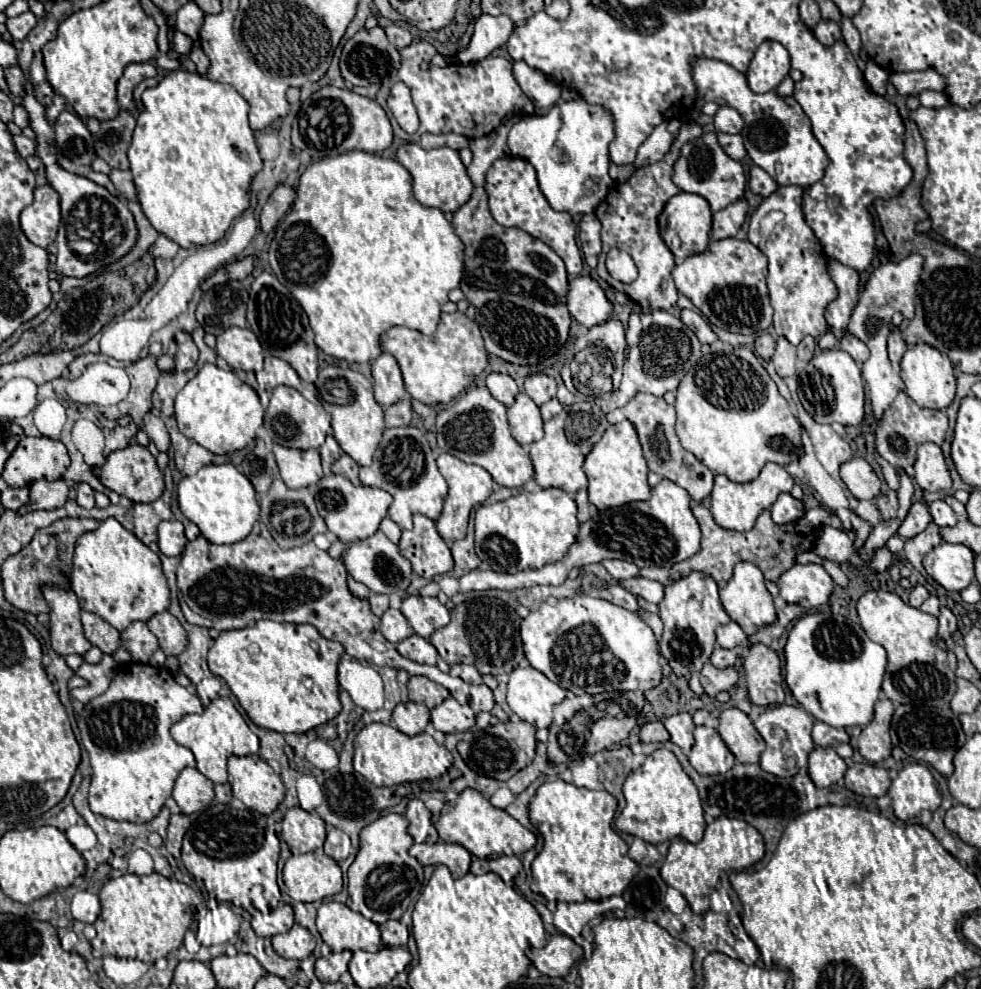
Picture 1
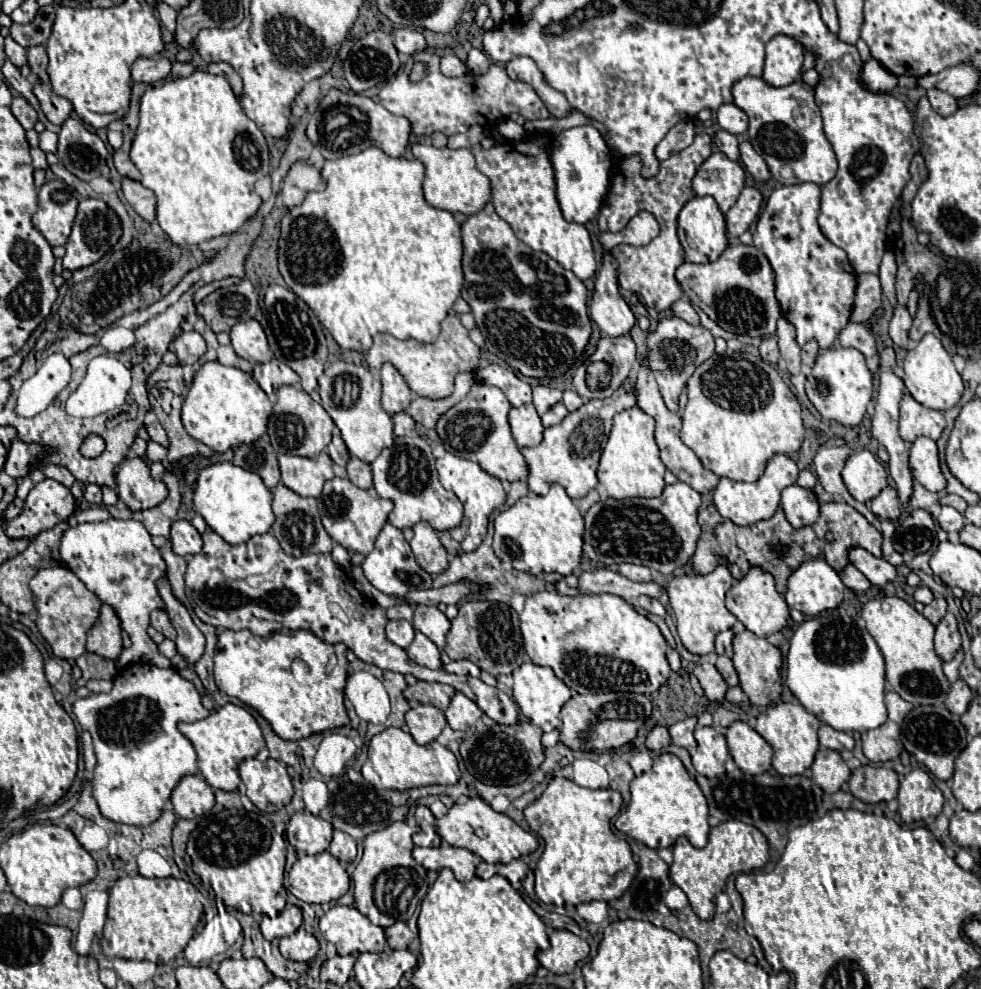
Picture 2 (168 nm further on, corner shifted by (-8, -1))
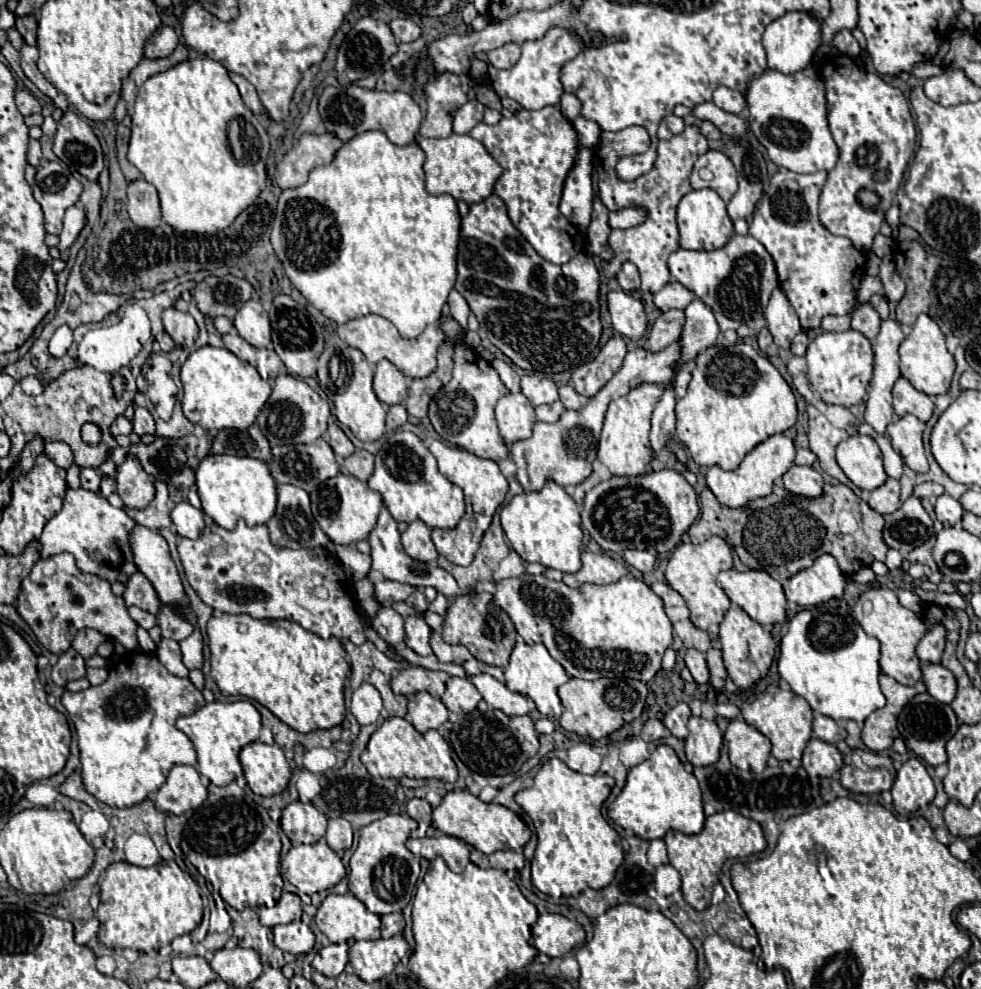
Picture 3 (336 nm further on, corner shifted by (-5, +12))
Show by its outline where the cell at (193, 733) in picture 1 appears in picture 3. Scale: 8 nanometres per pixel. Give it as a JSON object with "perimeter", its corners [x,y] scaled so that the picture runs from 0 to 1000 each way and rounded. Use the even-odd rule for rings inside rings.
{"perimeter":[[[239,709],[239,711],[210,711],[206,717],[202,717],[196,723],[183,725],[179,729],[179,735],[190,741],[190,745],[196,749],[202,771],[200,778],[206,786],[210,786],[216,794],[230,796],[236,790],[247,788],[247,774],[243,767],[243,761],[249,753],[263,749],[265,741],[265,721],[255,709]]]}

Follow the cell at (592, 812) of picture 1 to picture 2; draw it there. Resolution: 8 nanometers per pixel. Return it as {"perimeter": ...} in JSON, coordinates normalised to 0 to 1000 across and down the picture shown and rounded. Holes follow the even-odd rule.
{"perimeter":[[[564,787],[556,801],[535,817],[535,827],[541,835],[543,841],[547,841],[556,849],[556,859],[547,872],[545,878],[545,904],[549,910],[556,914],[592,914],[592,912],[602,912],[602,910],[625,910],[631,908],[639,902],[643,896],[645,888],[651,882],[649,872],[645,870],[643,857],[637,849],[629,847],[623,839],[623,827],[631,821],[633,817],[633,803],[619,797],[619,799],[602,799],[602,797],[592,797],[586,791],[578,787]]]}

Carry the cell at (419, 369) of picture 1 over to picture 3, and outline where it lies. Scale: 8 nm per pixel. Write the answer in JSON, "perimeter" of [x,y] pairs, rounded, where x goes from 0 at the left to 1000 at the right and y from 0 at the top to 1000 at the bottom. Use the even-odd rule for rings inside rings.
{"perimeter":[[[371,319],[367,323],[349,327],[343,331],[343,337],[357,351],[367,353],[377,367],[385,367],[389,363],[396,363],[406,371],[408,377],[412,377],[414,381],[420,381],[420,383],[434,381],[434,379],[438,379],[438,375],[442,375],[446,347],[453,347],[453,337],[449,333],[449,327],[434,331],[430,335],[430,339],[426,339],[426,343],[410,343],[406,339],[404,331],[396,323],[389,323],[387,319]]]}

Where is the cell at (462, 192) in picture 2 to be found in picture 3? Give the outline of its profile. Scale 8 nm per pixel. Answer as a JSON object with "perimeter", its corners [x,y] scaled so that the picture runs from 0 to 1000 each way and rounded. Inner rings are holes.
{"perimeter":[[[461,134],[455,141],[430,141],[426,139],[426,147],[434,155],[434,193],[438,197],[461,197],[463,201],[471,201],[477,207],[493,203],[504,193],[504,185],[512,177],[512,169],[506,161],[493,151],[493,147],[479,137]]]}

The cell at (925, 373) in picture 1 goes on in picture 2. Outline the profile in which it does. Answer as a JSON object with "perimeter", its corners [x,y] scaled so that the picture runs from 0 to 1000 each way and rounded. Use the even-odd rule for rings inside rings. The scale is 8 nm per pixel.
{"perimeter":[[[943,338],[935,348],[931,348],[925,354],[923,366],[920,366],[920,374],[923,374],[923,390],[927,394],[927,398],[941,408],[943,413],[949,415],[967,415],[971,413],[982,398],[982,384],[978,380],[978,376],[971,370],[971,364],[967,360],[967,356],[961,352],[959,344],[955,344],[951,338]]]}

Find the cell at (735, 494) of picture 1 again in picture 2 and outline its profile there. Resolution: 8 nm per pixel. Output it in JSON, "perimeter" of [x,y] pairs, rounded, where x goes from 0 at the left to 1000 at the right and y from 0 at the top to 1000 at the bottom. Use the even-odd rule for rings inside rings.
{"perimeter":[[[792,459],[782,467],[780,479],[768,489],[749,487],[745,483],[735,483],[733,489],[729,491],[727,508],[729,508],[729,512],[731,512],[731,516],[737,524],[743,524],[745,528],[749,528],[753,532],[768,532],[774,526],[782,526],[790,520],[790,516],[794,514],[796,495],[802,493],[802,491],[808,491],[812,487],[812,479],[814,479],[812,469],[804,461]]]}

